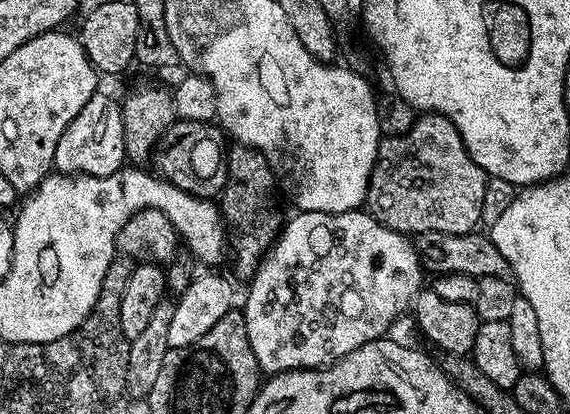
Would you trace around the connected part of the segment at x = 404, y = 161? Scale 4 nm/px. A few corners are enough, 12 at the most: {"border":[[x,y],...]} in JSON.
{"border":[[424,113],[384,137],[366,209],[406,236],[468,234],[489,176]]}

